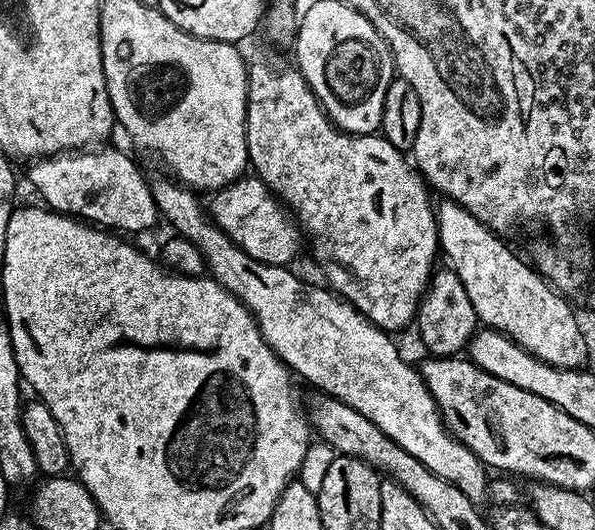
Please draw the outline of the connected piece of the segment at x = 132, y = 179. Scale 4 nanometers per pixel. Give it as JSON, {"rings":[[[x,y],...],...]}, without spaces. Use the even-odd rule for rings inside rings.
{"rings":[[[110,145],[79,149],[31,162],[30,183],[35,193],[49,210],[89,221],[114,233],[152,230],[160,223],[160,216],[147,176],[142,176],[141,169],[124,152],[106,146]]]}

